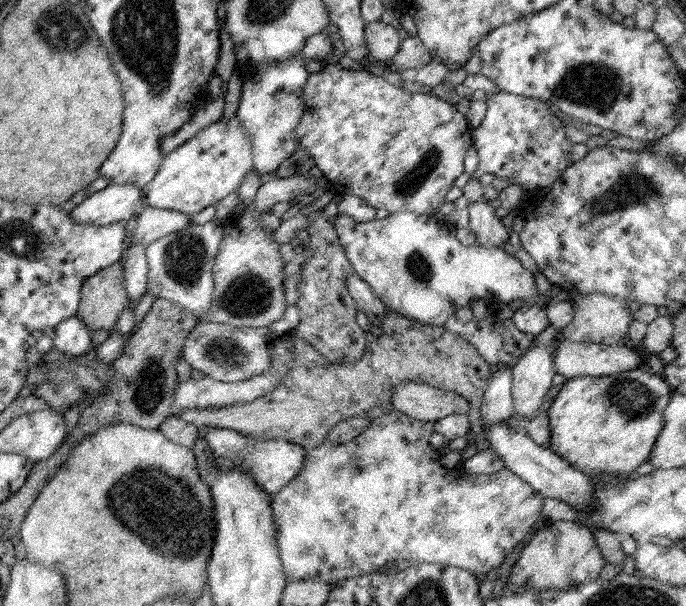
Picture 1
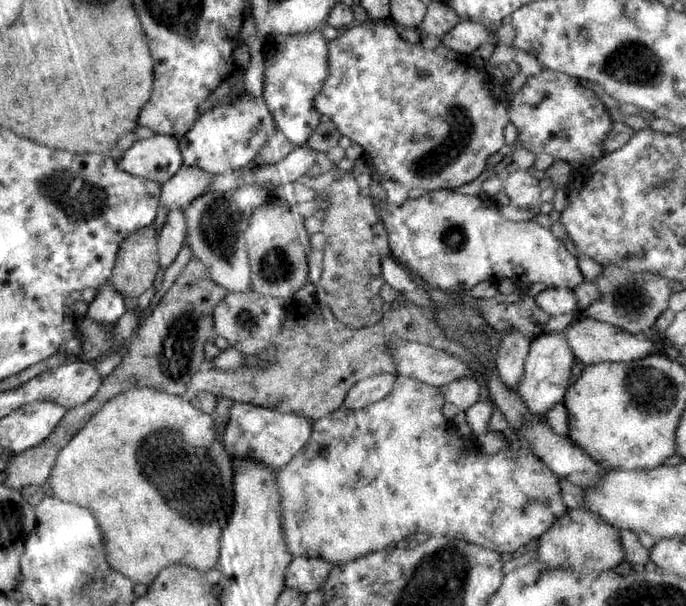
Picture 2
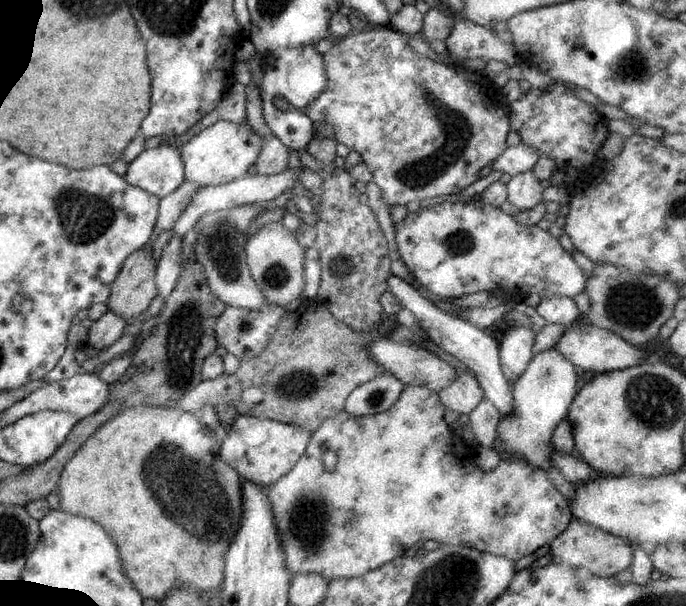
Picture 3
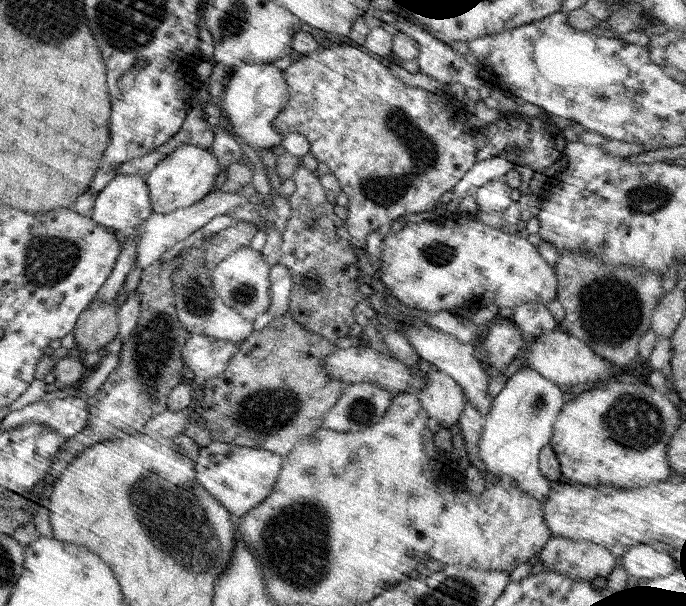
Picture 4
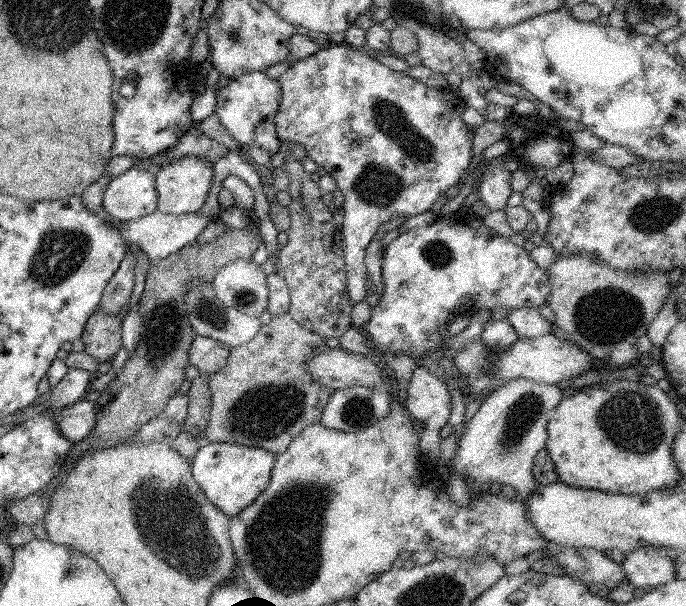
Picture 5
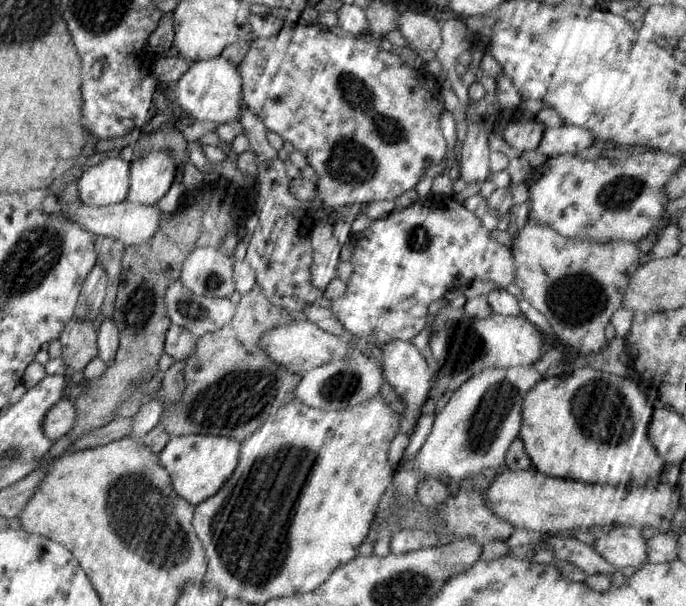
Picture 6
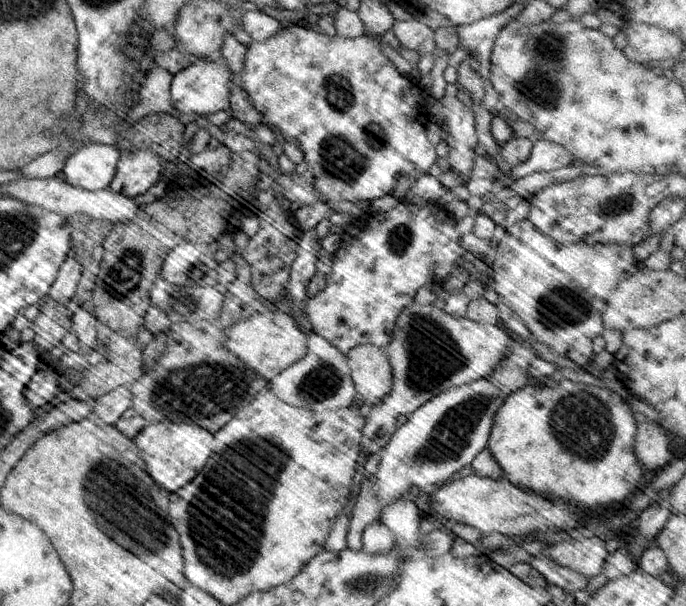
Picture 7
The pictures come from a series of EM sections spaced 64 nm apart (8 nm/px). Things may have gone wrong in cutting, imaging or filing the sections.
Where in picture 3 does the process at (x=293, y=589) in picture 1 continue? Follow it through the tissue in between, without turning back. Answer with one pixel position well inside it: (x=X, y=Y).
(x=306, y=590)

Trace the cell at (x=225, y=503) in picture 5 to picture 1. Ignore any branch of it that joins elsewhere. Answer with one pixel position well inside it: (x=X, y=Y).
(x=272, y=464)

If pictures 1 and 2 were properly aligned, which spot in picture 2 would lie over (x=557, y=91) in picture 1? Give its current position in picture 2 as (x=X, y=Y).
(x=601, y=69)

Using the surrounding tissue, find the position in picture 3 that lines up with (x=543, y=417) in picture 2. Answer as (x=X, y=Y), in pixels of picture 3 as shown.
(x=546, y=424)

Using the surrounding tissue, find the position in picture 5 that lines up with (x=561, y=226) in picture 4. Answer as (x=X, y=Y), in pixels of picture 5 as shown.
(x=562, y=239)

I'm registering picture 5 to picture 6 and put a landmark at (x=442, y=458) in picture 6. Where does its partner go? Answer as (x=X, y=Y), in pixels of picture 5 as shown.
(x=464, y=475)

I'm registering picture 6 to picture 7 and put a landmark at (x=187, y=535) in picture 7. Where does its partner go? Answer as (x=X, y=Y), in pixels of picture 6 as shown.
(x=210, y=547)

